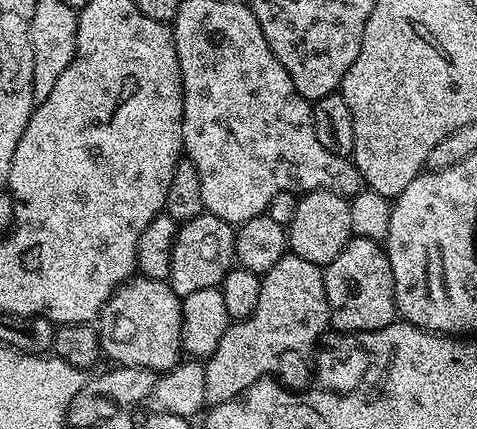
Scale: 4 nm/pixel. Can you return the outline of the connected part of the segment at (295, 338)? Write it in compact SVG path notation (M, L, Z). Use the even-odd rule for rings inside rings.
M291 254L278 258L278 262L274 262L274 266L270 266L270 270L260 277L258 306L252 311L252 315L246 320L229 323L226 334L222 334L222 342L218 342L218 350L214 350L214 354L207 357L205 364L208 365L204 368L204 396L208 399L207 403L225 404L228 400L237 399L254 382L268 376L272 363L276 361L276 356L280 356L280 352L284 352L284 348L310 346L315 349L318 344L316 339L328 327L328 299L321 265L306 262L306 258Z

